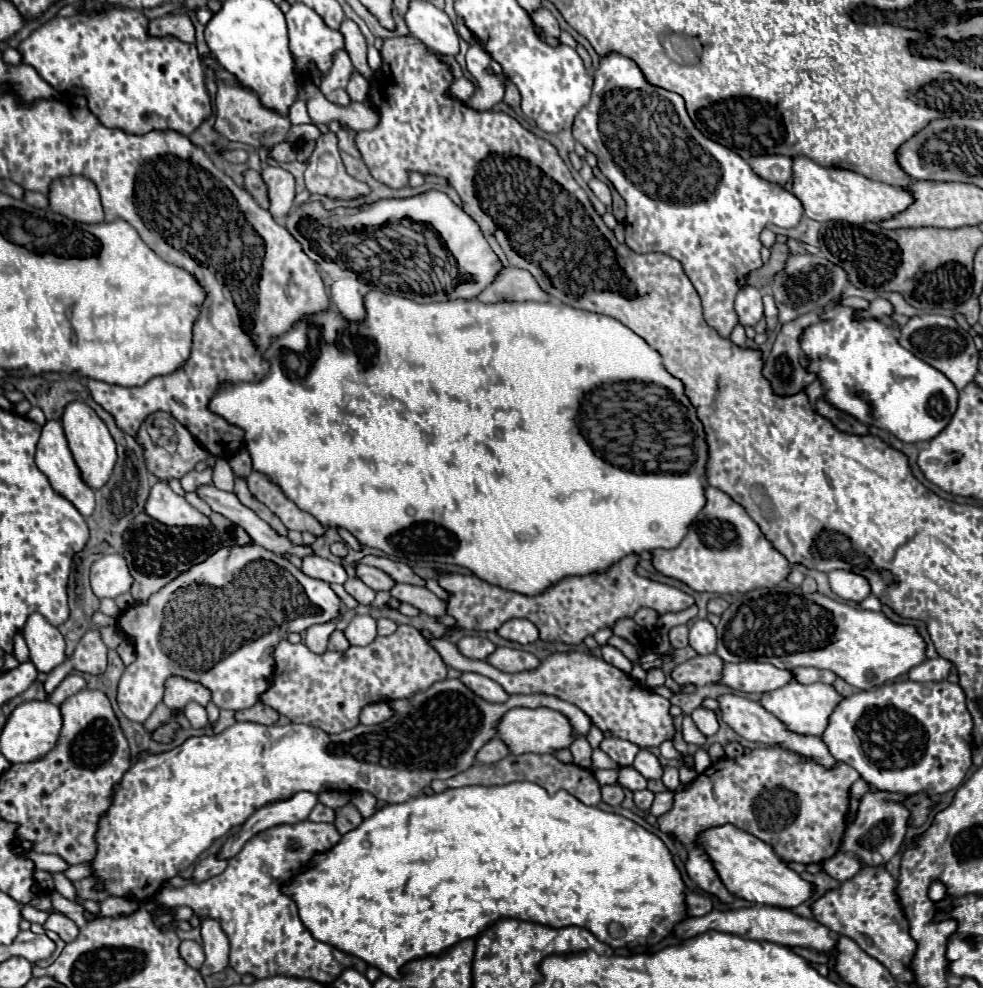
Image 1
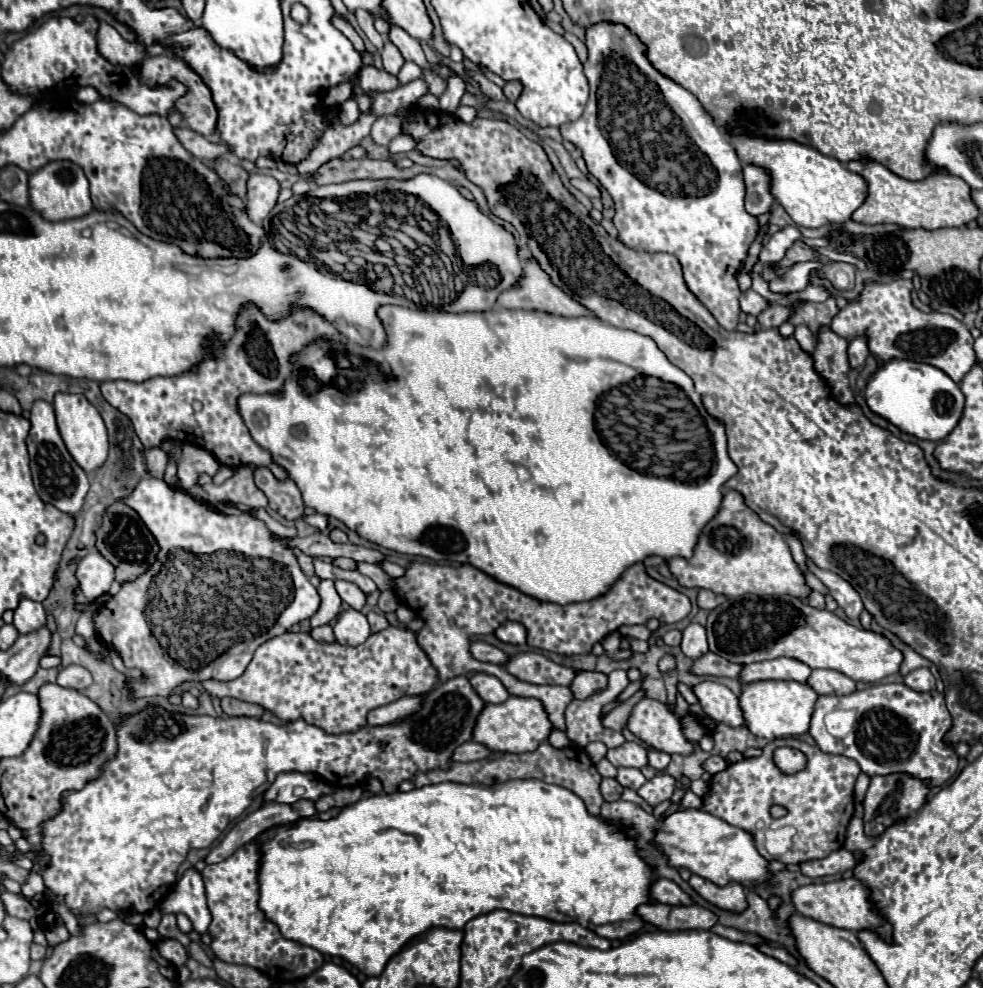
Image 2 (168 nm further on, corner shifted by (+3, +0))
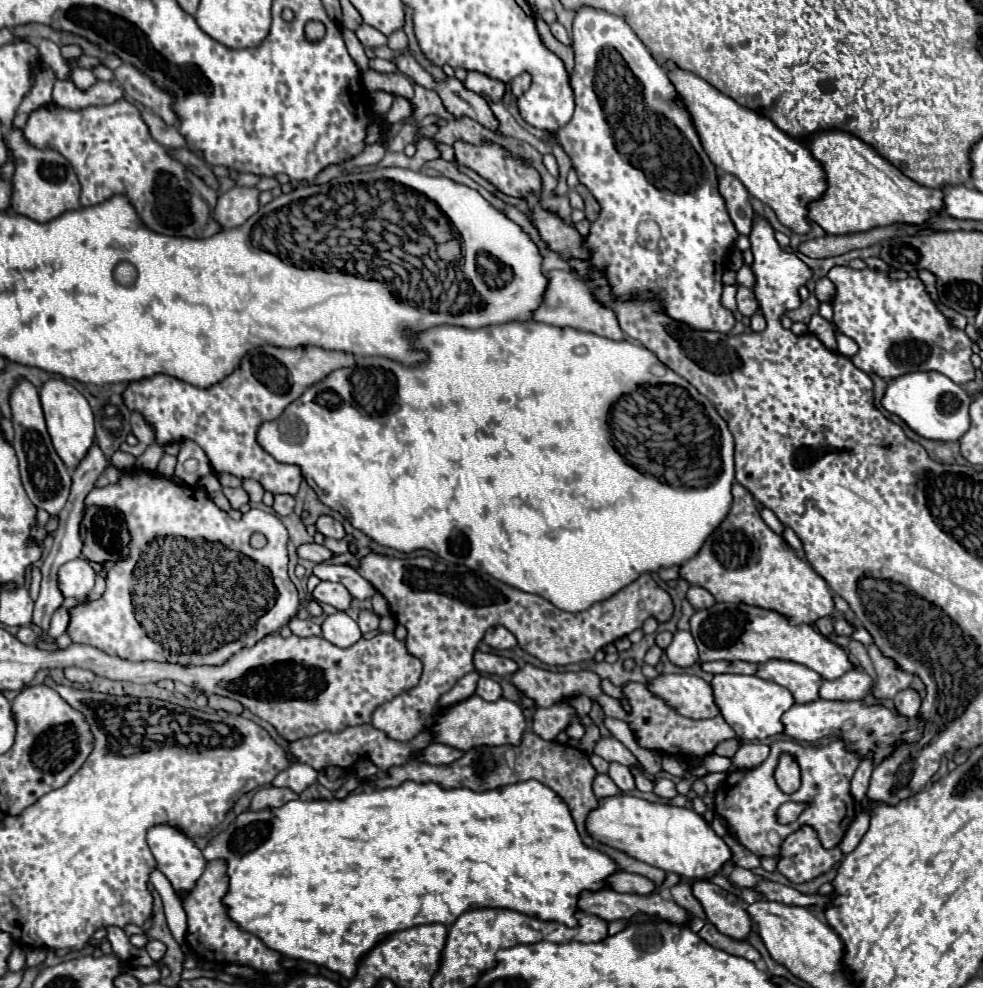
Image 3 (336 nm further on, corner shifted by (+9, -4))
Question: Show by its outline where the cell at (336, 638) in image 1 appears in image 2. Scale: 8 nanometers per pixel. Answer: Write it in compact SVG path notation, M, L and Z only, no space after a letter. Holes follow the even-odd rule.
M330 624L314 628L314 630L310 632L310 636L312 636L316 642L326 642L326 644L332 644L332 642L336 642L336 638L334 638L334 632L332 632L332 626L330 626Z

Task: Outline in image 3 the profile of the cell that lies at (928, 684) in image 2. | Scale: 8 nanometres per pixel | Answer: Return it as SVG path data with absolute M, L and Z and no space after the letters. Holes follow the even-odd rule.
M902 690L902 692L896 694L894 704L896 704L896 710L898 710L904 718L912 720L912 718L918 714L918 708L920 708L920 696L918 696L918 692L914 692L914 690Z

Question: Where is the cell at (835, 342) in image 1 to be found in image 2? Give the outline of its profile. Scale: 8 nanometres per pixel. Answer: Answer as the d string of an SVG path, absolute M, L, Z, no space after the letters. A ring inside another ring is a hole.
M890 360L878 366L878 370L868 378L862 394L868 408L880 418L894 424L900 432L934 442L946 438L952 432L964 408L964 394L960 392L958 384L950 380L950 376L930 364L910 360Z

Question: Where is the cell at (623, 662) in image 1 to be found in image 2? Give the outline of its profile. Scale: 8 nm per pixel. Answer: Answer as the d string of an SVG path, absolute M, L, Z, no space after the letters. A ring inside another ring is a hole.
M619 632L608 634L608 636L602 640L602 646L604 646L606 656L612 658L612 660L616 660L616 662L620 662L620 660L630 660L633 654L632 650L622 650L620 643L621 634Z

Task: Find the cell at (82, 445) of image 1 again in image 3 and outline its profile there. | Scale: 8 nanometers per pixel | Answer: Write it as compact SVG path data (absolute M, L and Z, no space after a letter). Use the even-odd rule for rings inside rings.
M52 378L40 388L40 402L56 454L62 458L66 468L76 468L76 464L84 458L84 452L88 452L94 444L94 414L88 400L72 384Z

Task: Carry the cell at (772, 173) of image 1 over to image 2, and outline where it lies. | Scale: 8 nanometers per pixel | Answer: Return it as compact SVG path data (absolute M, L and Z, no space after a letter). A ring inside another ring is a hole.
M744 164L746 182L746 210L760 216L772 208L776 198L770 192L770 174L756 164Z

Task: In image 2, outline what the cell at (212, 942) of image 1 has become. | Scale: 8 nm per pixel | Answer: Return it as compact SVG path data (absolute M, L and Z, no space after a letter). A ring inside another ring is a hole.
M194 868L184 872L184 876L176 882L176 890L166 896L166 902L162 902L160 910L174 912L174 914L186 914L190 922L194 924L194 930L202 936L202 942L206 946L212 944L212 936L208 932L212 914L206 906L202 876Z

